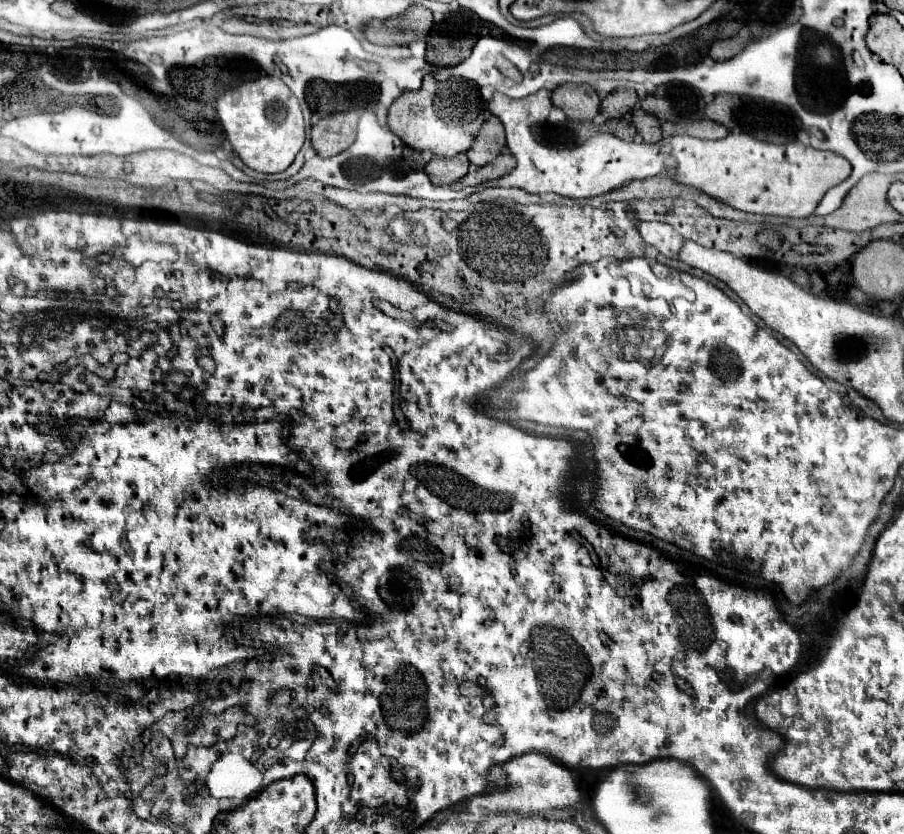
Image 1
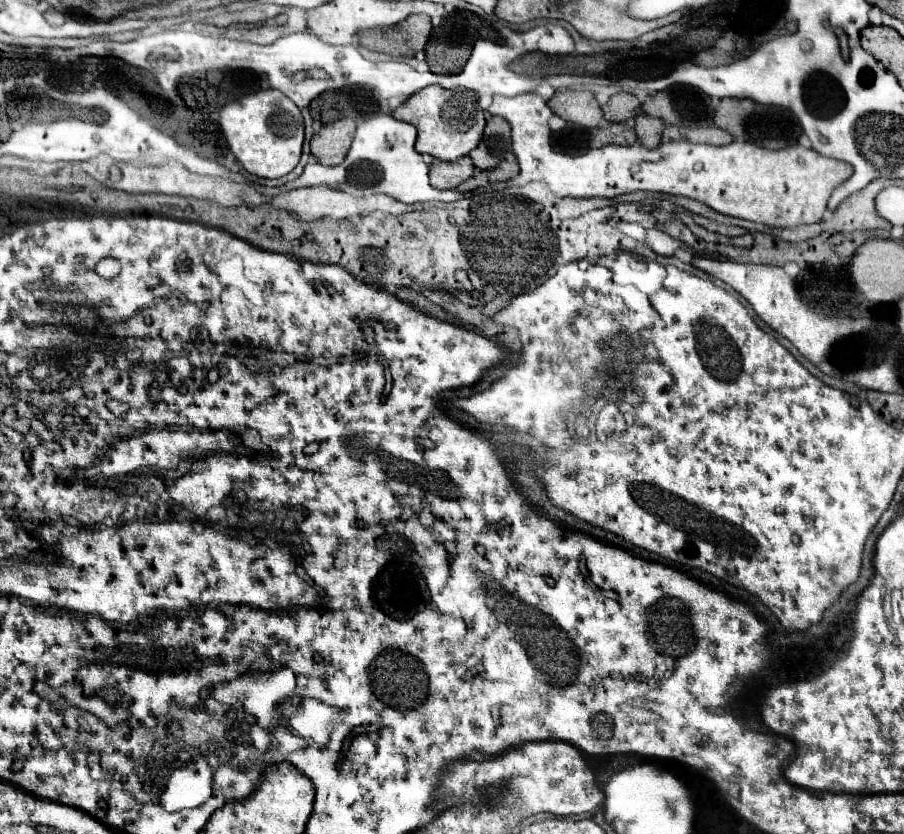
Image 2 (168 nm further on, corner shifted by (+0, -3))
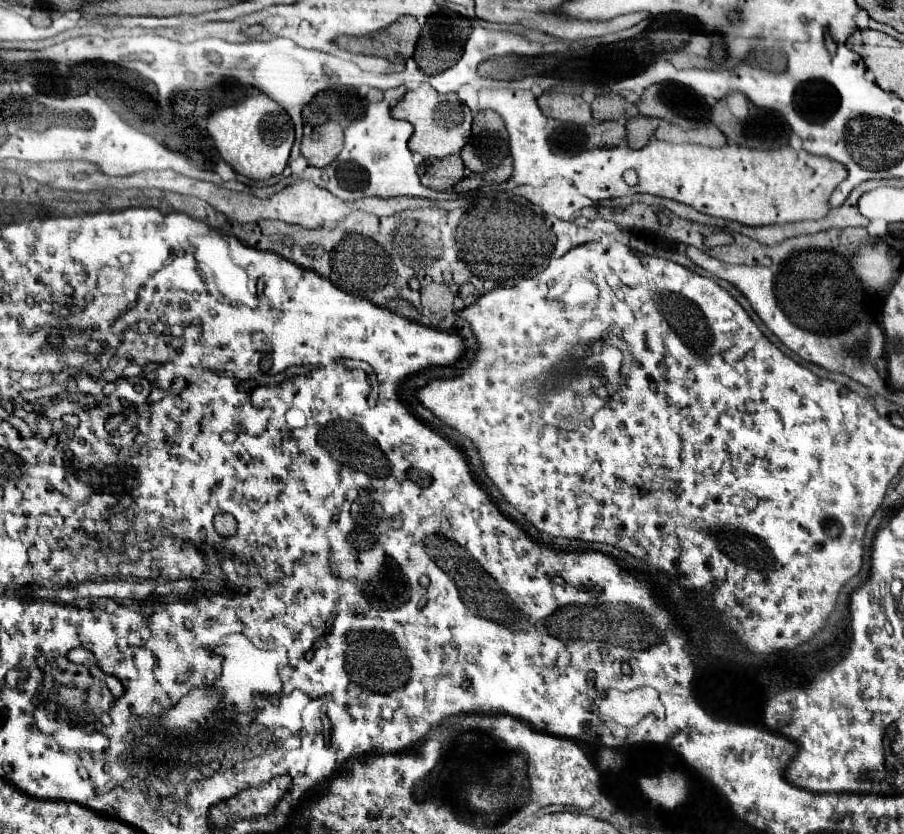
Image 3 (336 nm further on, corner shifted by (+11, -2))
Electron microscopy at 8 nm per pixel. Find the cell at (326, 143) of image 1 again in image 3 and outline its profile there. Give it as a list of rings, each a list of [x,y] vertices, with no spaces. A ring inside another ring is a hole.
[[[326,121],[324,125],[314,127],[312,135],[302,139],[302,155],[312,167],[330,165],[342,151],[344,133],[338,121]]]

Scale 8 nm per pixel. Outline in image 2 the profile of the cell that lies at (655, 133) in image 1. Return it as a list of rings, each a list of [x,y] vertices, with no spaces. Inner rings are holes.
[[[641,114],[635,118],[635,132],[637,132],[639,142],[645,148],[655,148],[661,142],[663,128],[665,128],[665,124],[659,118],[653,118],[647,114]]]

